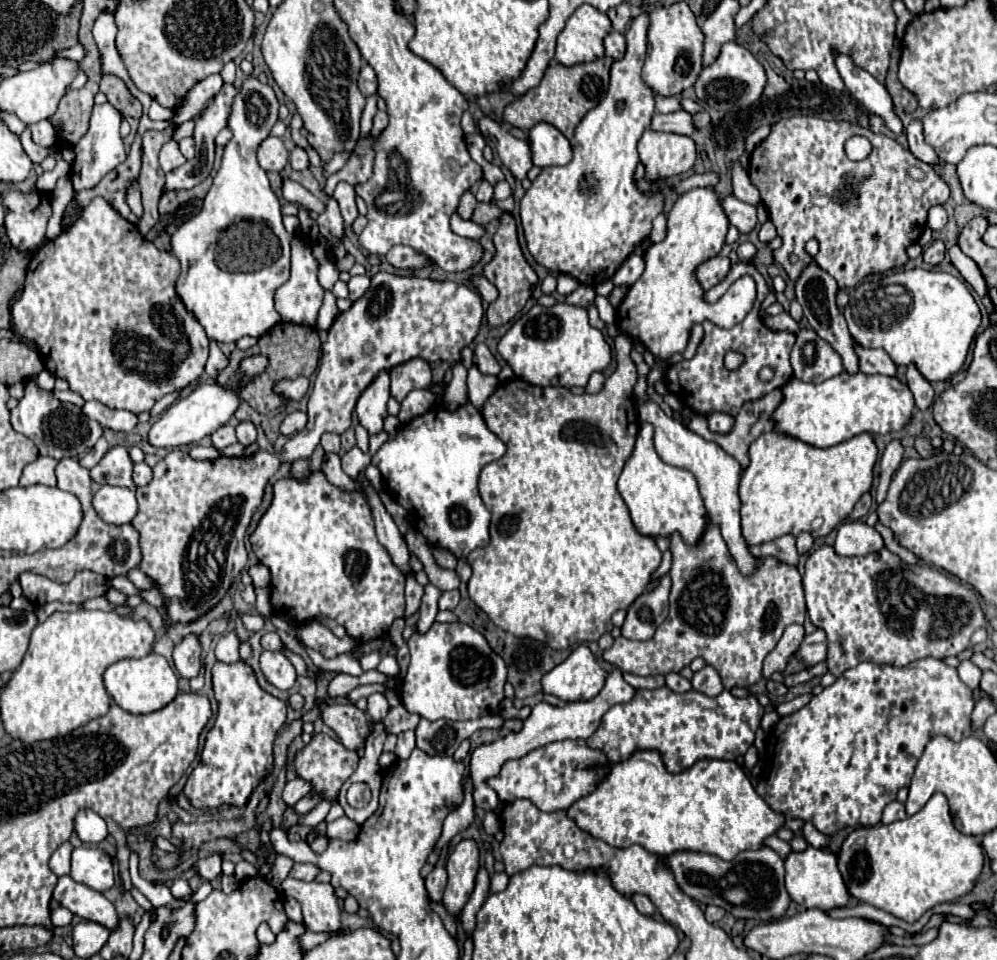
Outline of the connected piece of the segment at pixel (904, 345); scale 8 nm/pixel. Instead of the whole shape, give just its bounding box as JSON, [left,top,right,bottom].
[844,268,980,380]

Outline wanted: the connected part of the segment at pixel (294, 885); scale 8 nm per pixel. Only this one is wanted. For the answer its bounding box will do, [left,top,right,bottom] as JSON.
[282,878,340,934]

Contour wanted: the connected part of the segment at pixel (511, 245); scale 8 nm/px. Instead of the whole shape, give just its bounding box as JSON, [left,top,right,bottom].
[484,212,538,328]

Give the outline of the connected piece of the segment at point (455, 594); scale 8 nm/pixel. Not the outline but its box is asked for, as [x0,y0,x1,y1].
[438,590,460,610]

